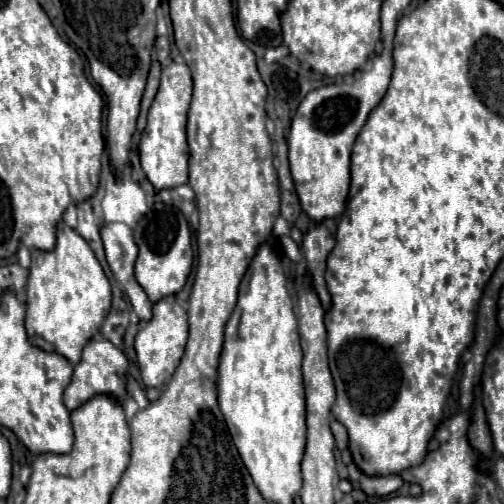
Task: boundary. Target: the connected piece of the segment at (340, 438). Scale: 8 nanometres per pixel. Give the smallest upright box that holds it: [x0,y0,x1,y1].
[330,419,348,449]

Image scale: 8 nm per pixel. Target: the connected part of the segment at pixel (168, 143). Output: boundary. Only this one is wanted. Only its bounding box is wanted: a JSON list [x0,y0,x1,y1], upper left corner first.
[140,63,192,189]

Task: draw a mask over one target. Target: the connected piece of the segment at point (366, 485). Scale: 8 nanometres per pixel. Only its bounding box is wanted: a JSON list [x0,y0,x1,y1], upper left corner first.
[360,475,402,495]

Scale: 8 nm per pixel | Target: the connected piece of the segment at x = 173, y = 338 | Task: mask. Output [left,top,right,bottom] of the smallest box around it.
[134,299,188,389]

